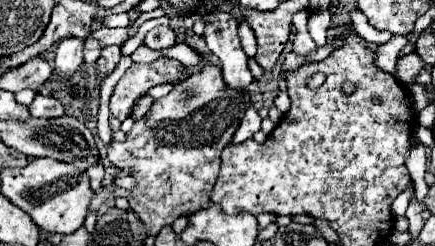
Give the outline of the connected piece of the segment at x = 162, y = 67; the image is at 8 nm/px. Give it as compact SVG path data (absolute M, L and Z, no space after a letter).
M157 58L151 64L133 64L125 76L117 82L111 96L111 114L117 120L131 116L135 102L149 92L149 88L163 82L177 82L185 72L185 66L173 58Z

